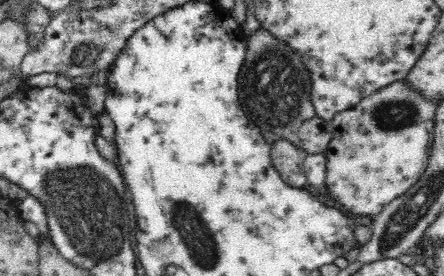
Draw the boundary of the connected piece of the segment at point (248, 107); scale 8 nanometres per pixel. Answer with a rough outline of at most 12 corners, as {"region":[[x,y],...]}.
{"region":[[267,28],[245,36],[239,103],[301,149],[310,69]]}

